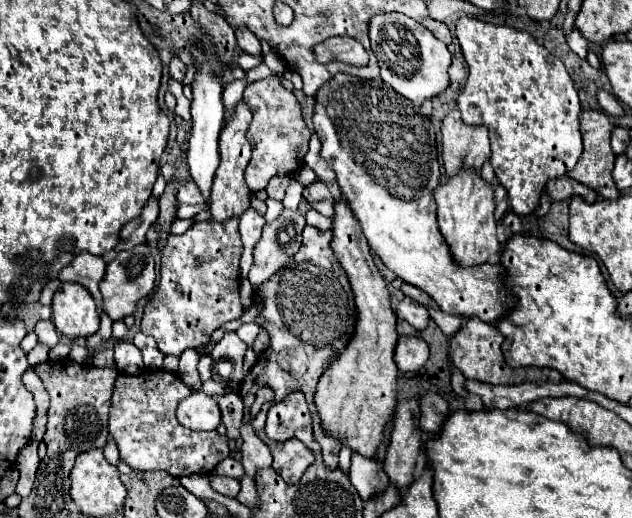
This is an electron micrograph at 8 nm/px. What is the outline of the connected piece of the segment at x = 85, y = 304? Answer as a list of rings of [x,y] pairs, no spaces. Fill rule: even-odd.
[[[62,283],[52,299],[56,331],[68,339],[86,339],[100,327],[100,315],[88,289],[78,283]]]

